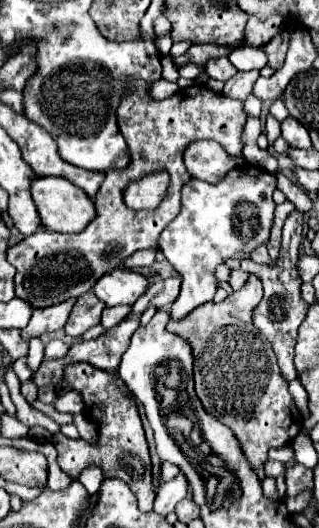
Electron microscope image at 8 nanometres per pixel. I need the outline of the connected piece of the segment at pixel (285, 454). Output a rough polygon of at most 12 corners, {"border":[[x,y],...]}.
{"border":[[291,444],[269,452],[269,460],[287,464],[295,452]]}

